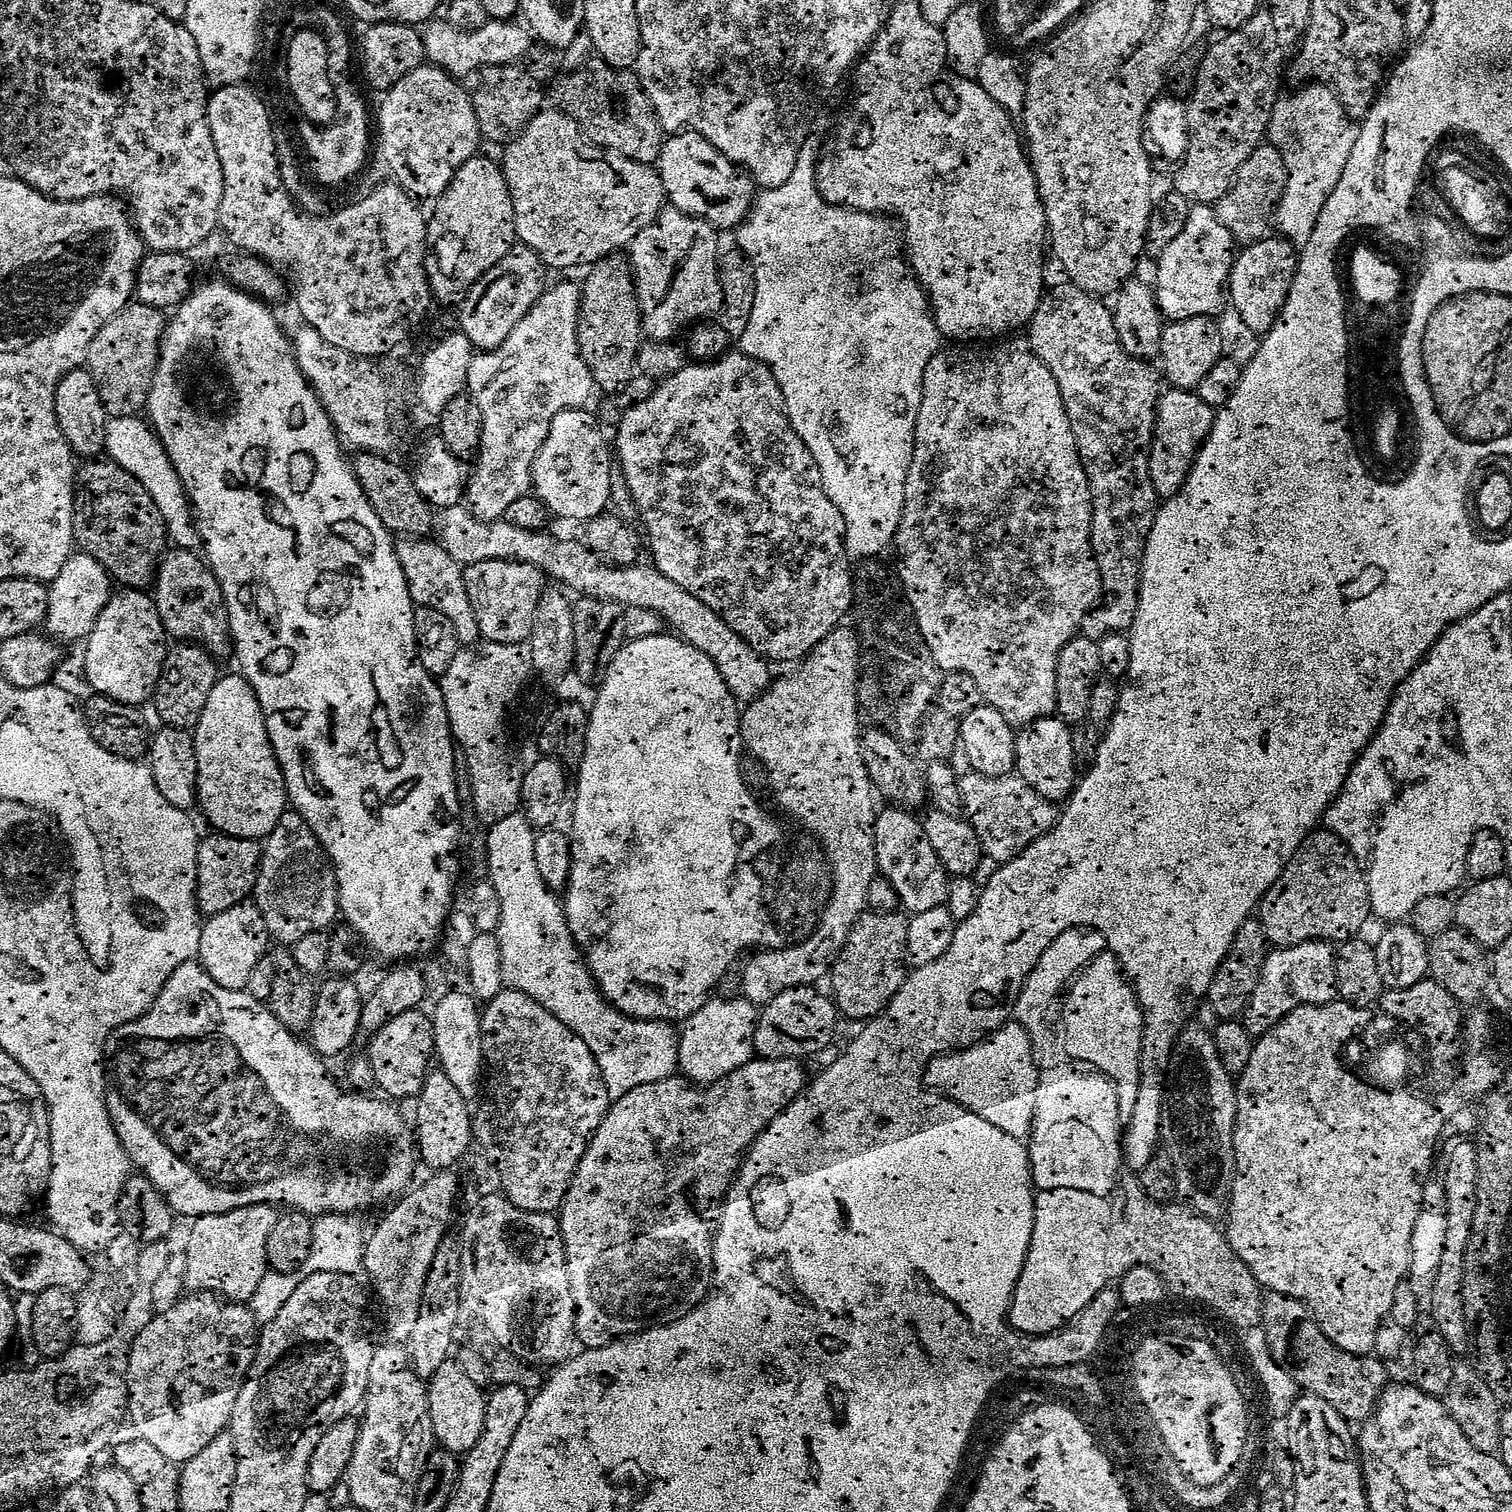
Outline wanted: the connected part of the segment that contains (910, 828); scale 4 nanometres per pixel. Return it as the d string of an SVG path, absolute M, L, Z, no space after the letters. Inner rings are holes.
M884 806L876 813L876 825L874 826L874 850L876 851L876 871L885 876L894 886L901 905L909 913L915 914L922 910L934 910L941 907L948 898L948 881L950 879L944 871L942 862L938 862L938 854L930 847L930 842L924 836L924 826L919 819L911 816L913 814L904 806Z

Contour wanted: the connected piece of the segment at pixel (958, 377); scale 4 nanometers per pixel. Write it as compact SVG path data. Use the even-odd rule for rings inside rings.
M1000 338L995 342L980 342L975 346L944 346L941 347L939 352L935 352L932 355L930 362L926 362L926 370L922 374L922 398L920 399L918 418L914 426L914 450L912 451L910 466L908 467L906 482L904 483L904 505L900 511L900 521L896 527L894 549L896 548L897 562L904 564L904 572L901 571L899 573L900 587L904 589L904 599L908 601L908 605L912 608L912 617L916 620L916 625L926 642L926 646L930 646L933 665L937 669L940 667L941 673L944 674L950 672L966 674L978 684L980 698L983 703L989 704L994 710L998 710L998 714L1002 714L1002 718L1006 718L1008 724L1027 726L1034 723L1035 720L1039 720L1041 716L1051 716L1055 713L1054 680L1058 670L1058 656L1062 648L1066 646L1066 642L1070 642L1073 636L1080 632L1080 619L1100 599L1100 571L1092 553L1092 499L1088 489L1088 479L1084 473L1084 461L1080 459L1078 446L1074 442L1074 430L1070 426L1070 418L1064 409L1064 399L1058 390L1058 382L1054 382L1054 374L1050 374L1050 370L1042 362L1042 358L1036 356L1035 350L1032 349L1027 339L1008 339L1012 338Z

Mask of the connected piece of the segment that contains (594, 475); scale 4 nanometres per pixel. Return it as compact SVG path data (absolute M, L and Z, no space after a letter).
M583 407L567 408L550 422L550 434L532 463L531 491L554 517L587 522L609 507L609 471L614 466L610 444L604 441L596 420Z

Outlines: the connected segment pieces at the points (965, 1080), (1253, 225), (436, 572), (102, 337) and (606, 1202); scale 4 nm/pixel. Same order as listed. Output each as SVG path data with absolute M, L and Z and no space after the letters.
M1005 1022L1001 1028L996 1029L995 1032L984 1037L983 1040L979 1040L976 1044L971 1044L968 1048L961 1048L959 1052L949 1052L942 1056L934 1056L928 1061L924 1066L924 1071L922 1073L922 1084L926 1089L928 1088L941 1088L950 1099L956 1104L961 1104L963 1111L965 1113L971 1114L973 1116L980 1116L986 1122L990 1122L990 1126L994 1126L996 1131L1005 1132L1010 1134L1012 1140L1018 1140L1021 1142L1027 1141L1029 1139L1029 1132L1031 1130L1032 1115L1034 1114L1034 1094L1036 1079L1038 1075L1038 1069L1036 1067L1036 1061L1032 1059L1032 1045L1034 1041L1031 1036L1029 1036L1028 1031L1020 1024L1015 1022Z
M1261 142L1252 151L1250 158L1246 158L1246 162L1238 166L1226 194L1222 194L1222 198L1218 198L1214 205L1218 222L1222 222L1226 230L1230 230L1237 245L1253 244L1269 235L1276 214L1276 203L1280 200L1287 177L1284 156L1271 142Z
M400 538L395 545L396 557L402 566L413 605L430 606L430 610L446 614L446 618L454 622L454 634L458 634L461 645L475 645L481 639L480 627L474 618L474 606L470 606L470 594L466 594L462 565L454 562L444 547L432 538Z
M130 302L94 334L88 347L86 367L92 373L109 417L134 416L147 405L166 331L164 315L161 309L149 304Z
M753 1058L748 1060L744 1065L738 1066L732 1072L729 1072L727 1076L722 1077L720 1080L716 1080L712 1084L706 1084L703 1086L693 1086L683 1075L673 1074L662 1078L658 1082L646 1082L642 1086L634 1086L634 1090L630 1090L626 1094L615 1097L608 1105L608 1112L602 1118L602 1122L598 1126L598 1130L590 1138L588 1143L588 1149L582 1154L582 1158L578 1162L578 1166L574 1170L572 1175L572 1181L568 1183L568 1193L564 1195L564 1202L560 1205L558 1209L558 1219L560 1221L560 1233L563 1236L563 1246L564 1246L564 1257L566 1258L567 1264L567 1277L570 1281L570 1290L572 1292L572 1297L574 1298L575 1308L576 1308L576 1318L575 1326L577 1330L577 1339L585 1347L600 1347L601 1344L607 1343L612 1339L619 1339L622 1336L626 1336L632 1332L639 1331L639 1328L643 1324L650 1324L659 1319L658 1312L672 1312L668 1314L680 1314L685 1311L686 1303L684 1301L692 1298L695 1294L701 1295L704 1291L707 1291L710 1286L710 1271L712 1268L712 1237L714 1235L714 1224L713 1216L714 1213L719 1209L724 1195L728 1193L728 1186L732 1182L732 1177L736 1174L736 1169L740 1166L740 1161L744 1159L744 1154L747 1152L748 1147L752 1145L756 1140L756 1135L760 1133L763 1128L773 1120L778 1113L780 1113L784 1105L792 1099L793 1096L798 1096L803 1093L806 1087L806 1075L804 1076L803 1063L797 1062L795 1059L784 1059L784 1060L766 1060Z

